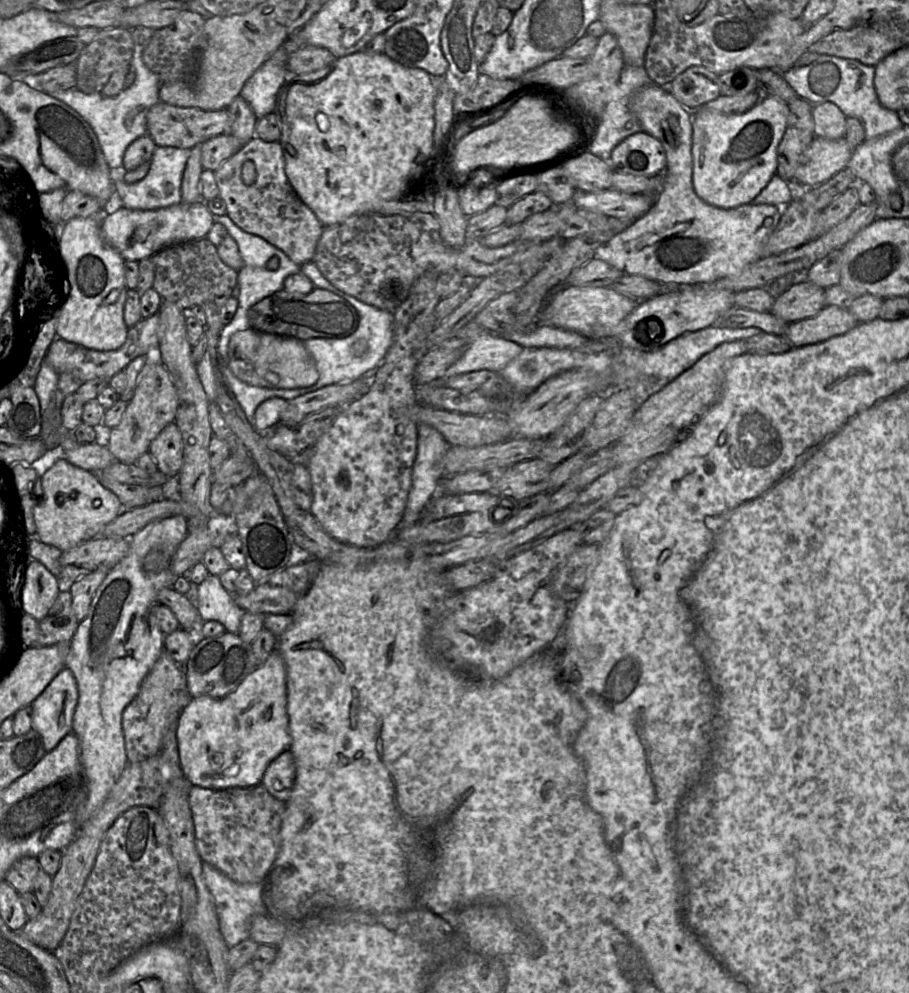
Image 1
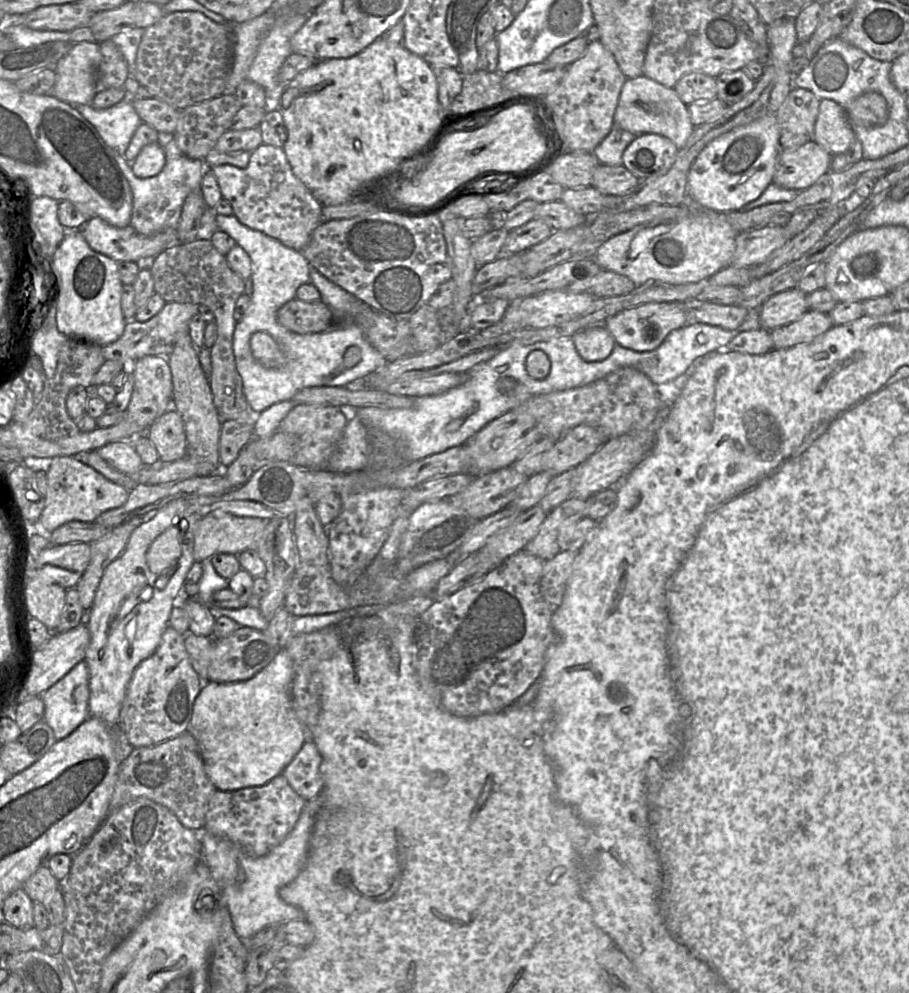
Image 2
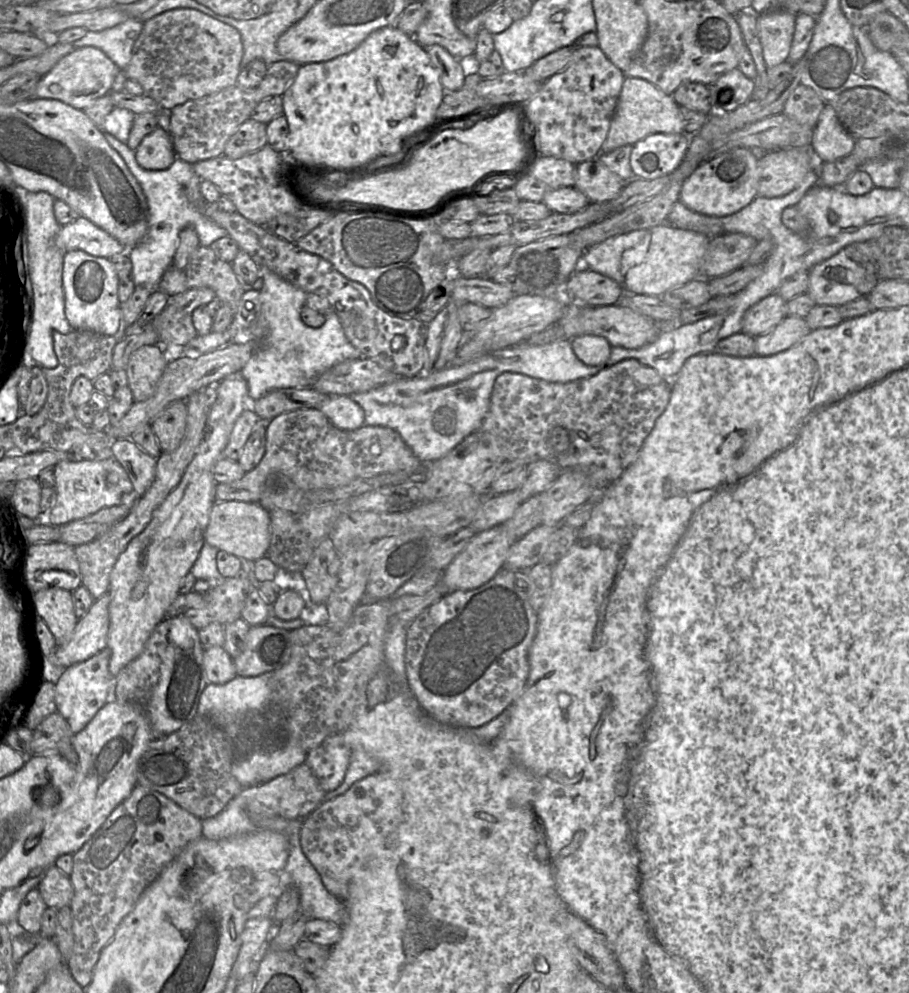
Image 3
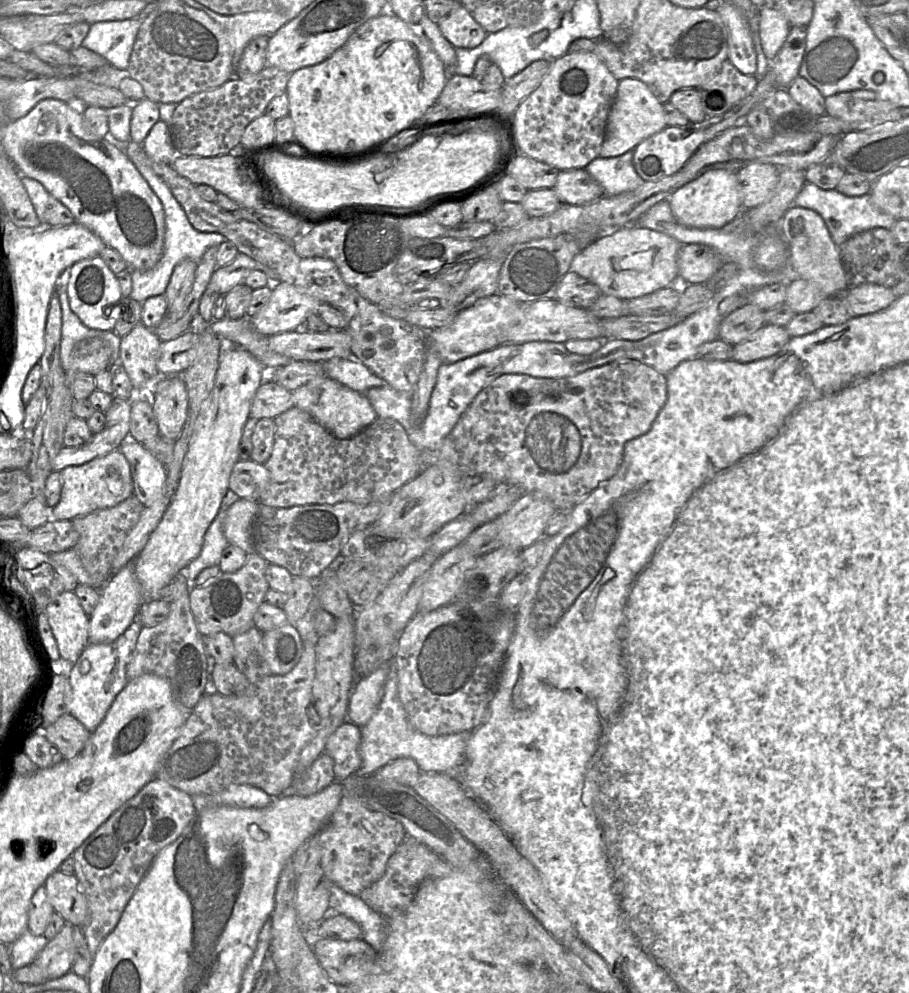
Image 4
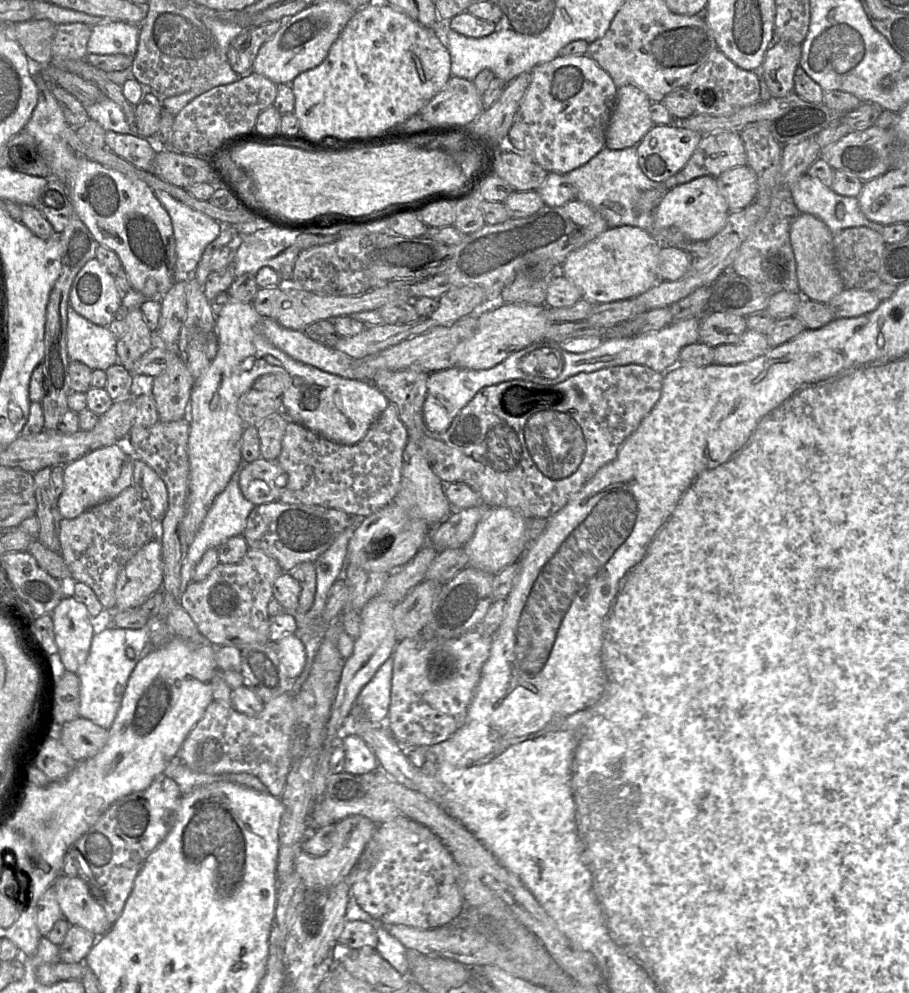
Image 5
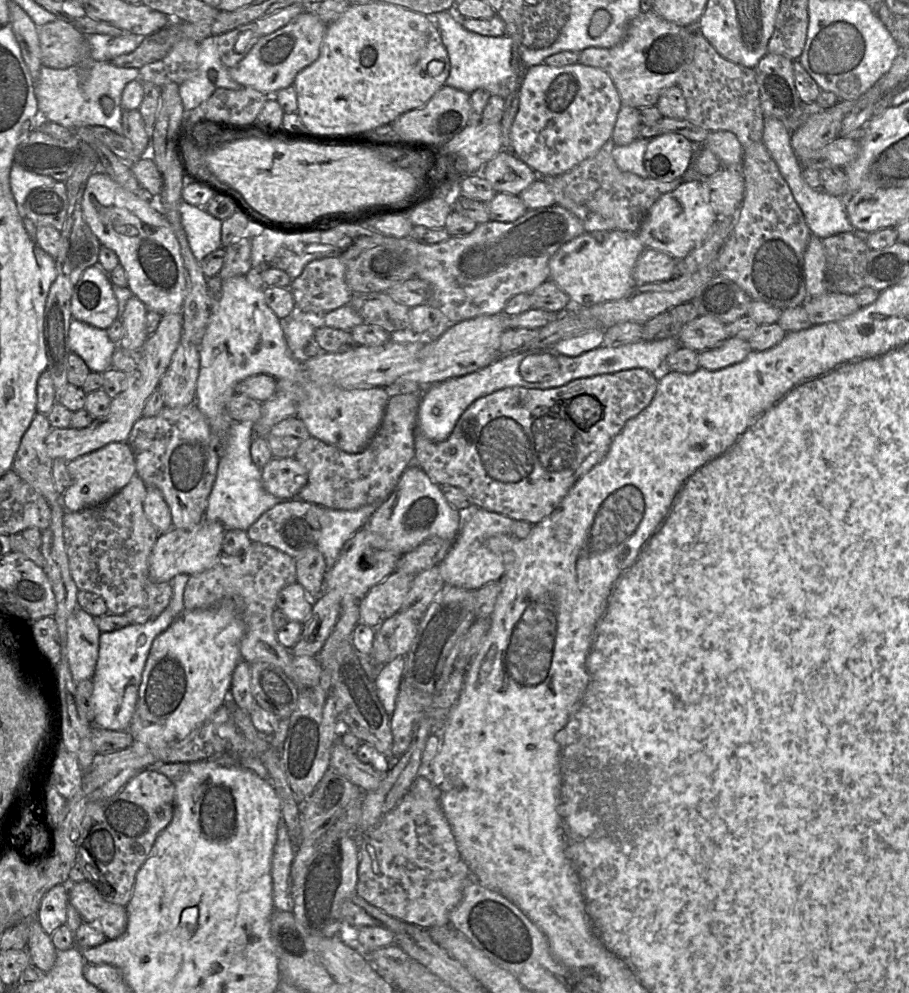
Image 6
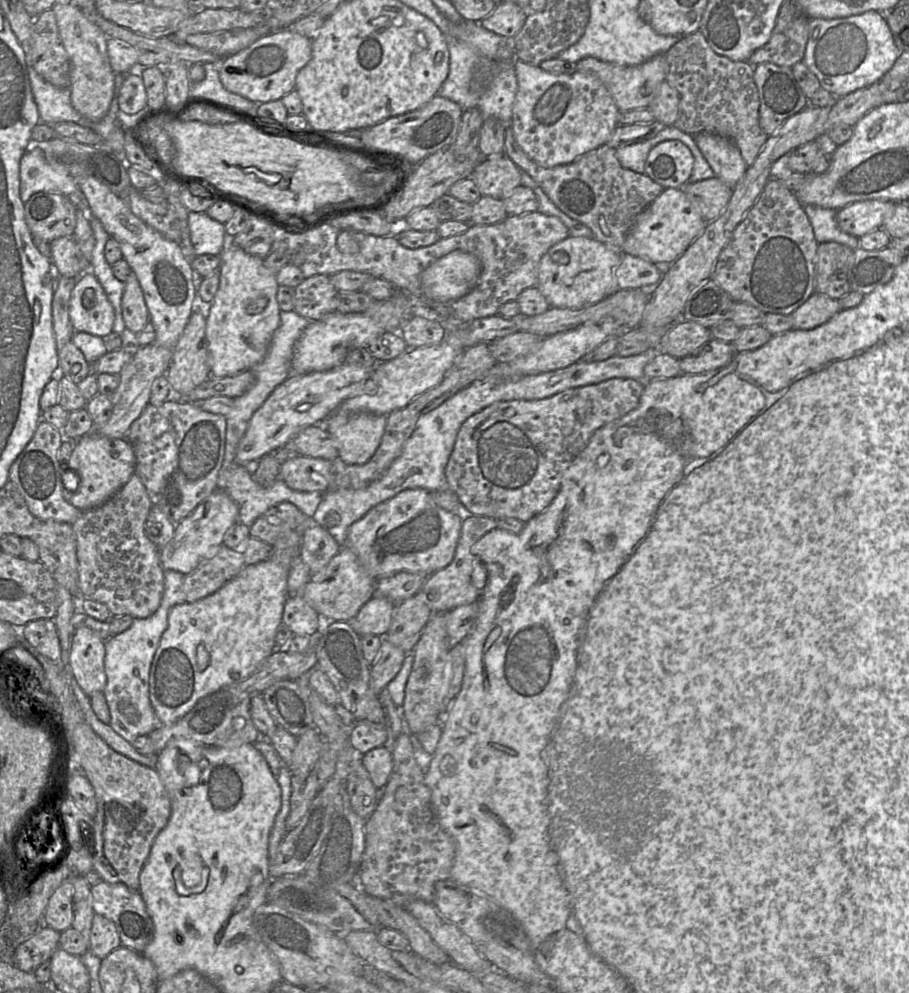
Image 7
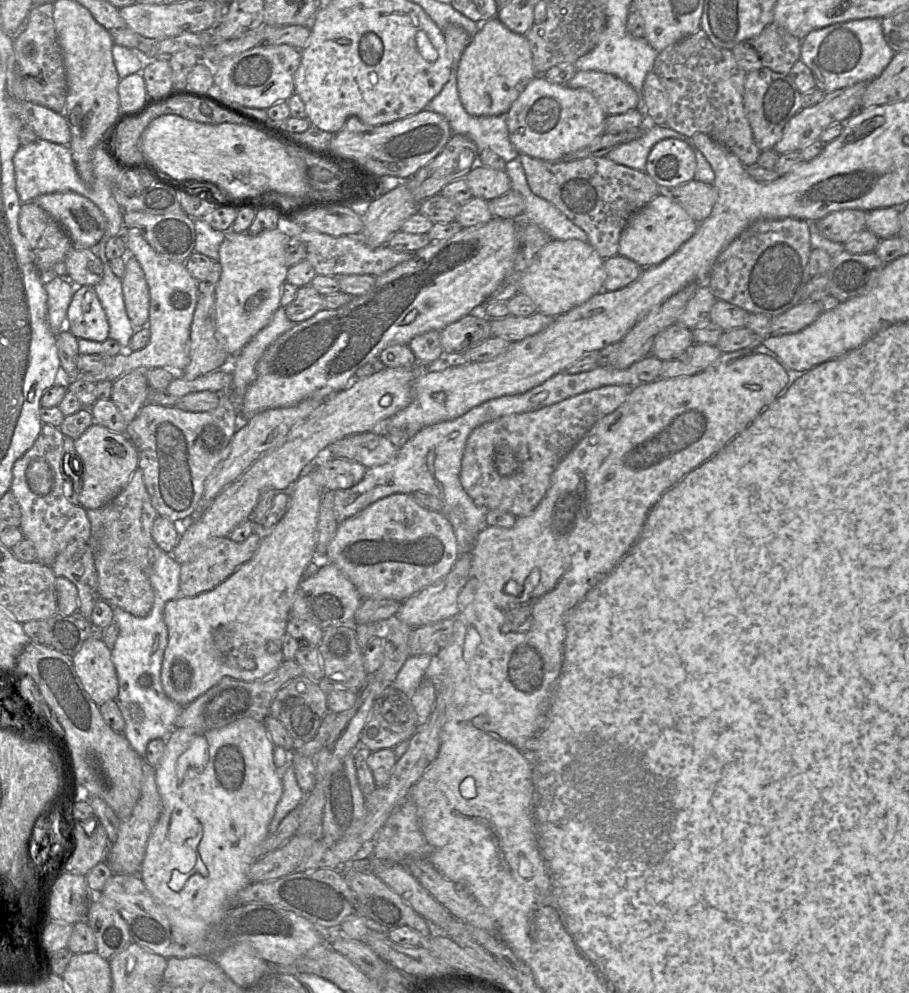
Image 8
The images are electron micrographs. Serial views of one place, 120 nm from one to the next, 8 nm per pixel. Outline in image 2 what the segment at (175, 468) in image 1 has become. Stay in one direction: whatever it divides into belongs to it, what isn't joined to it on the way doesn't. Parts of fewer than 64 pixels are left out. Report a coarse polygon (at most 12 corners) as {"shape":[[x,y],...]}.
{"shape":[[169,408],[146,430],[160,463],[187,454],[184,424]]}

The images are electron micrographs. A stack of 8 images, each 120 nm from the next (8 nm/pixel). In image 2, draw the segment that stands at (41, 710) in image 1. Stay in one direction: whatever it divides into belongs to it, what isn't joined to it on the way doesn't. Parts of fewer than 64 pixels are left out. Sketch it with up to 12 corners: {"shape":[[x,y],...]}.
{"shape":[[84,660],[41,695],[57,741],[90,717]]}

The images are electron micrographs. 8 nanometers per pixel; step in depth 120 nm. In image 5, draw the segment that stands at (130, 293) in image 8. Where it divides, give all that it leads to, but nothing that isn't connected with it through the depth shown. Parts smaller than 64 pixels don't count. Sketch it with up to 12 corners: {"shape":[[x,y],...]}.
{"shape":[[129,309],[127,332],[117,340],[118,362],[133,374],[154,345],[141,310]]}

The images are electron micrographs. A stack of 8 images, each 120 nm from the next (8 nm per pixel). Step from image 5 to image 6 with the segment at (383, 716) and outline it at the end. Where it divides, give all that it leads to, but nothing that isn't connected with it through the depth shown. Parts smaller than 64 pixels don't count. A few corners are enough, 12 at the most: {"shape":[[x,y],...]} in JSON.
{"shape":[[405,656],[384,665],[374,680],[386,713],[395,709]]}

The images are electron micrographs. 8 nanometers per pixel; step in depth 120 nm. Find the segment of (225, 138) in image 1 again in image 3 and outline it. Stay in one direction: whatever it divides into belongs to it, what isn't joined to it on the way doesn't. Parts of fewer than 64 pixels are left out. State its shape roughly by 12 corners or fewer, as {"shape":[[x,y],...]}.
{"shape":[[249,119],[223,155],[239,159],[266,146],[267,124]]}

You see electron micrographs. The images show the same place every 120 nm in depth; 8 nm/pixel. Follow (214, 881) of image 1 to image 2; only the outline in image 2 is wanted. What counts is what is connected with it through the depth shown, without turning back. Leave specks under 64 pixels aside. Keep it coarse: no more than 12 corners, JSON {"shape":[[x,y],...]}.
{"shape":[[322,796],[255,857],[200,831],[200,862],[248,940],[305,920],[279,889],[305,866]]}

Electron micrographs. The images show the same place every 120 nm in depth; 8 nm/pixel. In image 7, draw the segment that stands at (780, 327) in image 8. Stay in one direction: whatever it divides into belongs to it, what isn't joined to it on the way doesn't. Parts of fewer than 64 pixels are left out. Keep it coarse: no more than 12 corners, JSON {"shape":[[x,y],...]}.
{"shape":[[814,292],[792,314],[793,328],[818,327],[841,310]]}

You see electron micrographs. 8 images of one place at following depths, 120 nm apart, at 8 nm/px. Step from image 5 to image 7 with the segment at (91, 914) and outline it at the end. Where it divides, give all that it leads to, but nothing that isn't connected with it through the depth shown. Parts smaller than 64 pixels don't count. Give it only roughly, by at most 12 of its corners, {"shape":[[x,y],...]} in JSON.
{"shape":[[91,887],[93,910],[111,920],[121,946],[143,953],[154,924],[139,890]]}

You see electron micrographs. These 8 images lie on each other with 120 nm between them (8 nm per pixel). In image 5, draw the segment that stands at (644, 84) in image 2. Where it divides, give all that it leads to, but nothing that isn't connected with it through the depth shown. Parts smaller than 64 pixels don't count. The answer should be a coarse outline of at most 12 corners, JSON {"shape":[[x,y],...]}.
{"shape":[[620,87],[605,147],[636,147],[654,126],[647,94]]}

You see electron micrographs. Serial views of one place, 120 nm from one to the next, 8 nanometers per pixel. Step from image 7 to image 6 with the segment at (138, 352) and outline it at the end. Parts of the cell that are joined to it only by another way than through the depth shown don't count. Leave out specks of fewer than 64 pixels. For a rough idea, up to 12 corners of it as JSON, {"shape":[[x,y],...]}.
{"shape":[[182,314],[162,315],[108,413],[52,428],[50,458],[72,461],[127,442],[181,342]]}

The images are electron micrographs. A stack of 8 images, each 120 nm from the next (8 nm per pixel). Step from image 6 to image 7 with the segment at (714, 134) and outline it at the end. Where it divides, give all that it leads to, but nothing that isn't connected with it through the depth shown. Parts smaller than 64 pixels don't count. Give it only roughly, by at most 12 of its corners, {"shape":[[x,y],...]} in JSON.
{"shape":[[709,132],[694,140],[714,175],[734,188],[747,169],[737,146]]}

